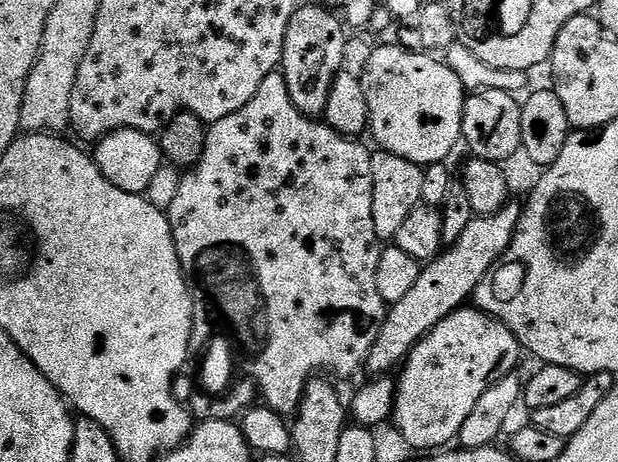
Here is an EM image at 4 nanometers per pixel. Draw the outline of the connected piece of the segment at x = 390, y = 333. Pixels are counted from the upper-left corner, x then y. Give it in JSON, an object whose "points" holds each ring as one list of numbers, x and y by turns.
{"points":[[507,203,492,217,475,215,468,227,464,227,464,235,460,235,456,243,445,246,434,260,423,264,420,279,416,279,412,291,408,291,400,303,389,306,386,322,382,324,380,335,366,360,365,372,386,375,391,372,393,365,401,366,410,356,410,350,426,334,473,298,476,287,489,275,498,258,503,257,510,246,521,214,521,204]]}

